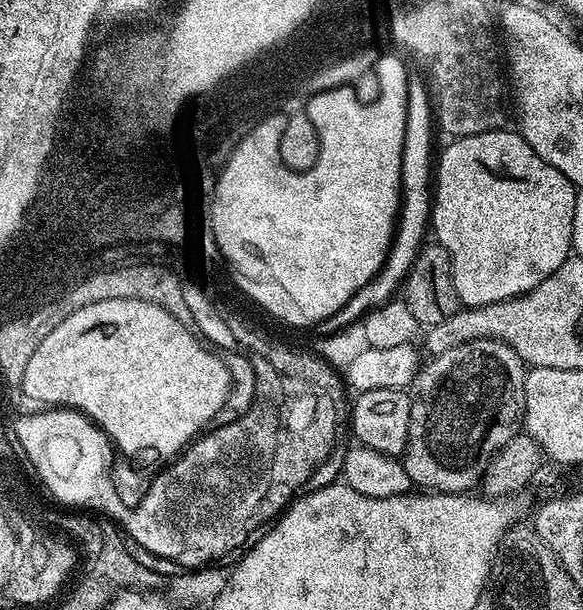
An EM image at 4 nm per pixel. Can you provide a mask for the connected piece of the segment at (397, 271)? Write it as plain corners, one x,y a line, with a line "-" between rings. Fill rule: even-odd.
415,69
407,75
407,107
406,129
402,143
402,181
400,183
401,204
400,214
397,219
397,228
388,250
388,256
378,275
367,285
363,286
349,301
337,309
335,315
325,317
315,324
313,331
316,336
332,335
334,331
347,327
353,322
358,322
372,308
386,302
394,289
400,286
406,273
415,259
415,255
422,246
422,237
427,233
430,222
430,210
433,206
433,151
431,155
431,141
433,139
435,123
432,114
432,104
429,100
426,78
424,74

